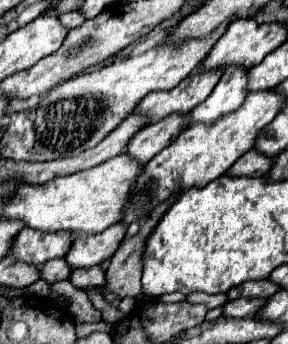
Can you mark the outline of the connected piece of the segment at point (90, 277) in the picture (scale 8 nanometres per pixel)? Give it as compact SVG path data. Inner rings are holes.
M94 266L94 268L84 268L84 270L74 270L70 282L76 288L90 288L90 286L104 286L106 284L106 272L102 270L102 266Z

